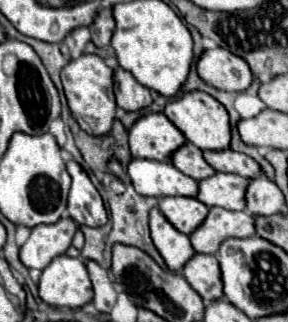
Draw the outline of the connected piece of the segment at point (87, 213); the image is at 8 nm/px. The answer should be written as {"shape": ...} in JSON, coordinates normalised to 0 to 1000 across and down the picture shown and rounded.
{"shape":[[[243,497],[236,509],[236,540],[250,547],[250,584],[236,602],[236,665],[264,696],[299,696],[299,702],[361,702],[375,689],[368,646],[354,627],[354,609],[313,565],[306,540],[257,503]]]}

